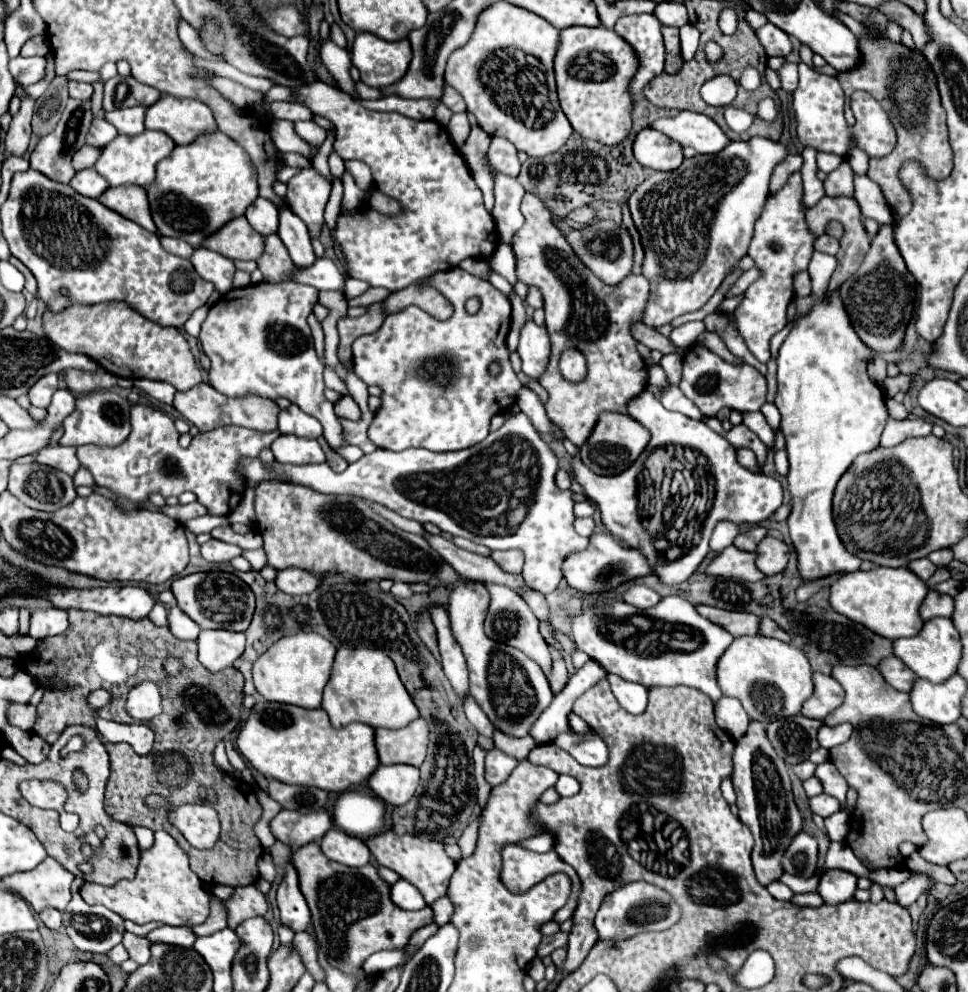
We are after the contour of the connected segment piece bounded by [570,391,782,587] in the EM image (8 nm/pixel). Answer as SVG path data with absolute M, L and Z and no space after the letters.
M644 391L634 397L628 405L628 413L652 433L652 439L644 449L642 457L638 457L634 465L628 467L624 473L614 477L600 477L592 473L580 457L572 457L572 477L582 487L584 495L596 501L606 529L624 545L640 549L648 557L648 563L656 569L658 579L664 585L672 587L686 581L708 555L708 541L718 521L764 521L782 505L782 485L774 477L744 469L736 459L736 447L732 447L722 435L714 433L702 421L694 421L682 413L672 413L664 409L662 403L650 391Z

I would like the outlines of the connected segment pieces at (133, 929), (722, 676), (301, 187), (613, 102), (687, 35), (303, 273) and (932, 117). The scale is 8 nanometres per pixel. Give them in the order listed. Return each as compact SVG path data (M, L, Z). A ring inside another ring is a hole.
M126 921L126 931L130 931L130 933L134 933L134 935L142 935L142 937L146 937L152 929L156 929L158 925L156 923L146 923L146 925L136 925L136 923L132 923L132 921Z
M764 635L736 637L718 661L718 685L724 695L740 699L752 721L768 725L778 717L798 715L802 703L812 695L812 669L806 655L778 639Z
M314 167L300 169L288 181L286 199L290 209L306 223L312 237L318 237L324 225L324 207L330 197L330 187L330 181L326 181Z
M566 27L560 31L560 47L554 59L558 99L564 115L568 117L568 121L572 123L574 131L580 137L614 147L630 135L632 131L630 81L636 71L638 71L638 57L634 55L634 49L630 49L630 43L622 39L616 31L606 27Z
M684 25L680 27L680 41L682 41L682 57L684 61L692 59L696 49L698 49L698 29L694 29L694 25Z
M316 257L316 263L310 265L310 269L294 269L292 281L312 285L316 289L328 291L328 289L338 289L344 291L346 275L338 271L336 263L330 261L328 257Z
M866 23L870 33L860 35L862 49L862 65L858 69L850 69L850 73L838 73L838 81L846 95L846 119L854 121L850 111L850 95L858 89L870 93L888 113L894 129L896 129L896 147L886 157L876 157L868 161L868 177L876 181L886 197L886 203L892 211L894 223L902 219L910 207L910 195L900 185L898 171L906 159L920 159L926 167L926 173L938 173L938 179L946 179L952 171L952 149L948 143L948 127L946 127L946 111L940 103L940 93L936 85L936 75L930 69L930 63L916 49L908 49L904 43L890 41L874 23Z

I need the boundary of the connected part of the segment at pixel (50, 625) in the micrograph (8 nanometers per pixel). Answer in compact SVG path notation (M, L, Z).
M42 609L34 611L30 617L30 637L42 639L50 635L60 635L68 629L68 615L60 609Z

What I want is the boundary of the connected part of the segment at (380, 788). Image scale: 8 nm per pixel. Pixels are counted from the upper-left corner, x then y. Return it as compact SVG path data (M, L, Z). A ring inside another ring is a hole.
M380 765L368 779L370 789L388 805L404 805L412 799L420 781L420 769L414 765Z

